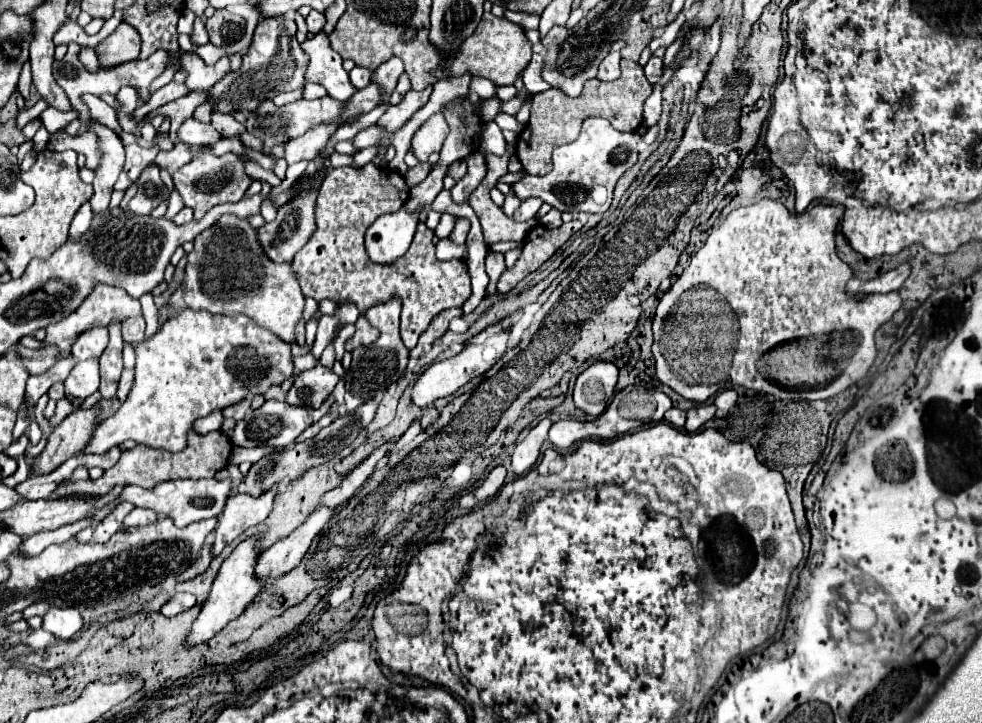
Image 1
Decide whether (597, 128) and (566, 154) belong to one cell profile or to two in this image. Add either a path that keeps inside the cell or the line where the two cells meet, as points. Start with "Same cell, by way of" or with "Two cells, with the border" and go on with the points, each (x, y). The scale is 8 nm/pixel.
Same cell, by way of (586, 150)

